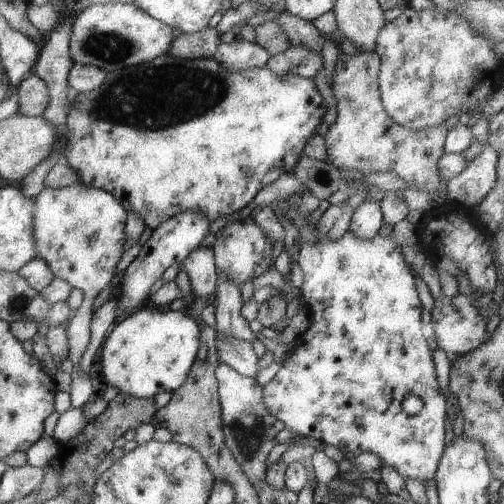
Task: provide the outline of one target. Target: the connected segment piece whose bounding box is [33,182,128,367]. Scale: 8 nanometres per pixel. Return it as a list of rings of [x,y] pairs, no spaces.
[[[78,182],[56,190],[45,186],[33,203],[36,257],[46,262],[56,279],[65,280],[72,288],[84,292],[81,306],[66,327],[69,338],[67,358],[78,367],[90,342],[90,322],[95,312],[92,304],[101,290],[111,284],[116,265],[124,253],[128,212],[110,192]]]

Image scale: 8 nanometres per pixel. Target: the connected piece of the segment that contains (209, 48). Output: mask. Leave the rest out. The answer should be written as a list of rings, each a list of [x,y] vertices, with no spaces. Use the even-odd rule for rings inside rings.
[[[206,27],[197,33],[174,37],[167,54],[179,59],[210,59],[220,43],[217,30]]]

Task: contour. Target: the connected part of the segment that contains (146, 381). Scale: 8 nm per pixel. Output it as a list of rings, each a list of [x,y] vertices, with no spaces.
[[[144,305],[114,323],[96,360],[94,378],[98,386],[103,382],[126,396],[153,399],[161,392],[174,392],[186,380],[200,346],[199,324],[181,311],[163,311]]]

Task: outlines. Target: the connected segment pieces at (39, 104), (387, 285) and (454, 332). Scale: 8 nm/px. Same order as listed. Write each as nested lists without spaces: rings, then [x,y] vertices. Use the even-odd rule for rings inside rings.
[[[34,72],[20,81],[17,88],[18,113],[29,117],[40,117],[50,100],[46,83]]]
[[[297,216],[289,220],[302,234],[298,264],[300,264],[300,268],[303,270],[304,277],[300,290],[303,300],[306,302],[308,313],[310,314],[311,325],[307,328],[307,331],[303,332],[294,340],[291,348],[292,352],[281,362],[281,367],[274,378],[262,387],[264,404],[268,412],[276,420],[280,420],[285,428],[288,428],[290,432],[294,432],[299,437],[316,438],[324,442],[324,444],[330,444],[330,446],[340,448],[343,453],[352,452],[355,456],[363,452],[378,455],[378,458],[381,458],[382,466],[394,468],[405,480],[412,478],[412,480],[420,480],[420,482],[425,484],[427,480],[435,478],[440,457],[444,452],[446,446],[446,438],[444,437],[446,428],[444,424],[449,412],[448,400],[437,379],[432,351],[430,351],[428,343],[426,343],[427,339],[422,333],[422,326],[424,324],[420,318],[420,314],[423,307],[420,299],[418,299],[418,290],[416,289],[416,282],[414,282],[414,272],[404,261],[401,253],[402,247],[391,236],[383,237],[378,233],[374,238],[361,239],[346,232],[337,241],[318,239],[315,226],[308,226],[308,222],[305,219],[307,217]],[[410,395],[418,396],[420,400],[424,401],[424,408],[418,414],[409,415],[402,408],[402,401]]]
[[[458,294],[452,298],[442,295],[434,299],[431,323],[435,330],[438,347],[455,356],[474,352],[489,337],[486,331],[487,318],[473,305],[472,295]]]

